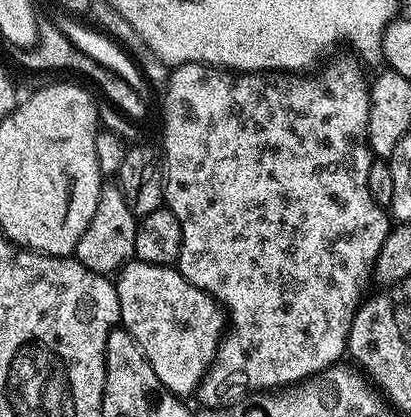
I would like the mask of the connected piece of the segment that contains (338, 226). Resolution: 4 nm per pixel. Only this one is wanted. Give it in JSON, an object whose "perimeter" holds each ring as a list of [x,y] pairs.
{"perimeter":[[[341,61],[338,65],[333,65],[330,69],[325,70],[321,77],[312,81],[309,75],[262,75],[260,73],[234,73],[227,69],[219,69],[215,65],[200,65],[199,63],[187,63],[178,65],[172,70],[169,82],[165,85],[165,153],[163,151],[163,168],[164,168],[164,204],[179,219],[181,228],[181,253],[175,262],[176,268],[180,269],[191,284],[199,287],[204,293],[209,293],[213,300],[220,303],[227,310],[228,320],[231,322],[231,330],[222,340],[217,348],[217,358],[213,360],[212,366],[207,374],[208,380],[226,381],[229,385],[242,385],[245,389],[261,389],[260,391],[277,391],[282,387],[292,387],[300,382],[309,380],[310,377],[322,373],[324,369],[336,366],[337,361],[347,353],[347,342],[353,316],[357,314],[358,308],[363,300],[361,292],[365,289],[365,284],[370,284],[373,276],[373,264],[383,247],[383,239],[387,239],[391,228],[391,218],[382,206],[371,199],[371,191],[367,187],[367,175],[371,164],[371,152],[368,143],[368,109],[369,109],[369,91],[370,86],[367,79],[353,65]]]}

